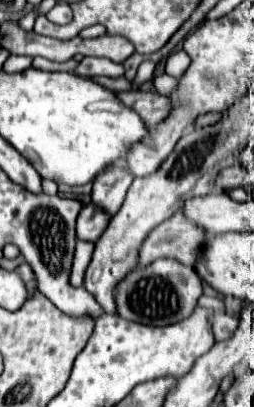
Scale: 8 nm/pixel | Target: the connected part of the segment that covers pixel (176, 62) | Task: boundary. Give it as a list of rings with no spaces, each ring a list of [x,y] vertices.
[[[176,51],[166,61],[166,73],[174,75],[174,77],[182,77],[184,71],[188,69],[188,65],[190,65],[190,57],[186,55],[186,51]]]

